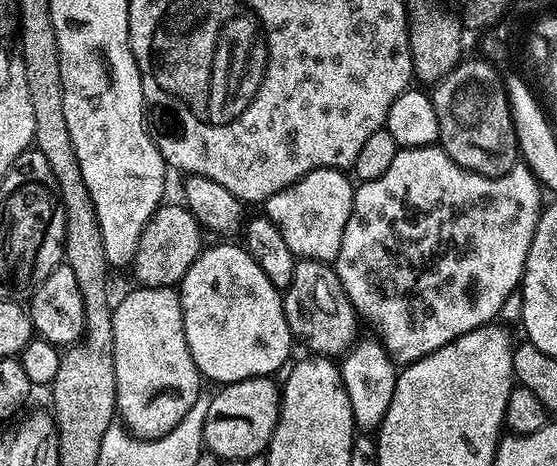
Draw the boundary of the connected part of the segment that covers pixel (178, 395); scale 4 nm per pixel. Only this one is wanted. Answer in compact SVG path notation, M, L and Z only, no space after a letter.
M134 287L134 292L129 292L121 301L116 301L113 309L113 365L115 366L115 394L117 395L117 416L120 423L128 428L134 436L143 440L158 440L160 436L166 434L175 426L179 426L179 422L183 422L183 418L187 414L187 410L191 410L191 406L197 401L197 397L202 395L203 377L201 371L195 366L195 362L189 353L187 346L187 338L183 330L183 310L181 309L181 297L176 287L171 288L142 288Z

